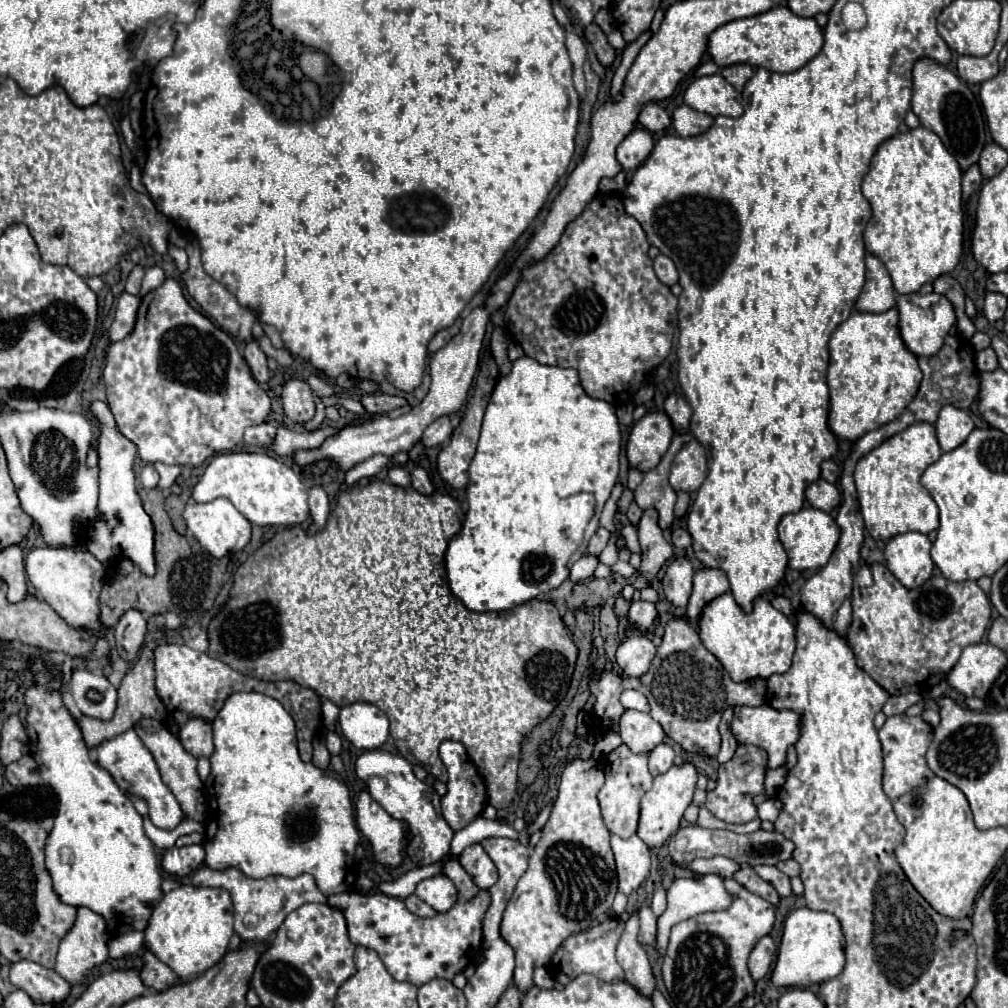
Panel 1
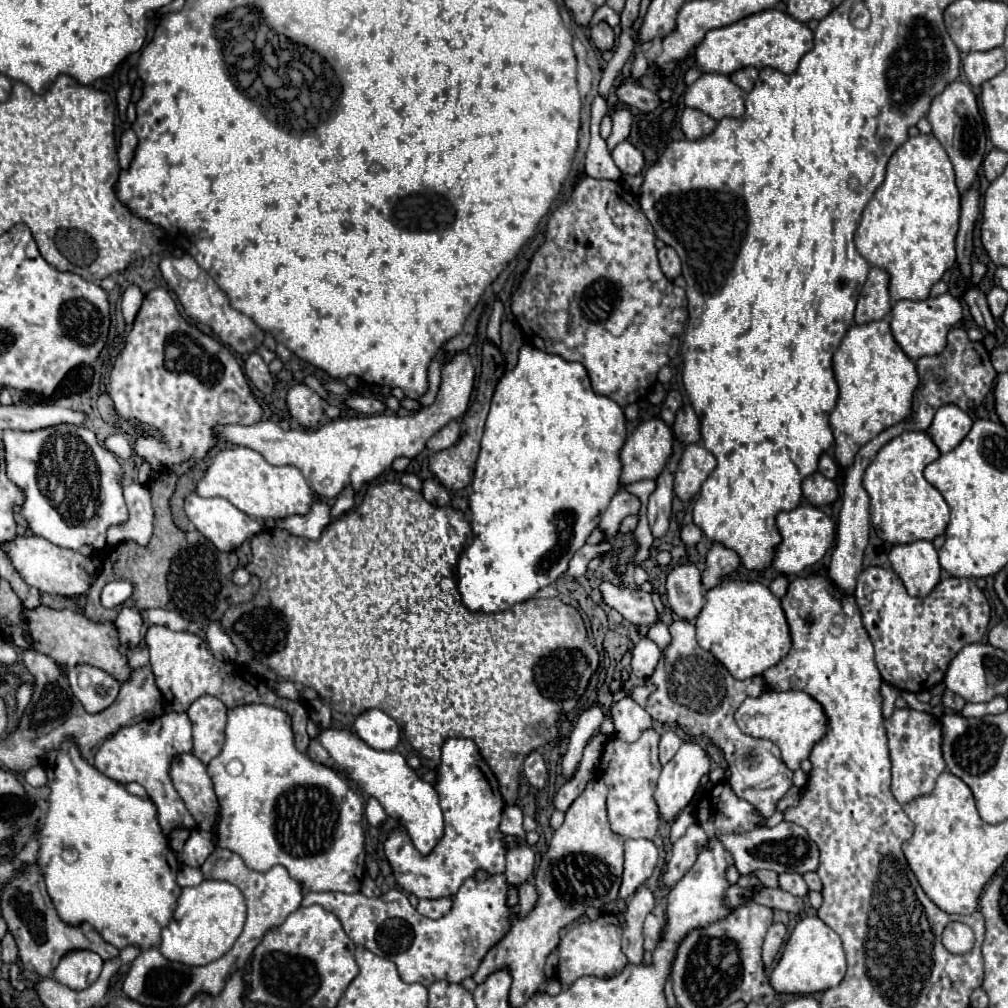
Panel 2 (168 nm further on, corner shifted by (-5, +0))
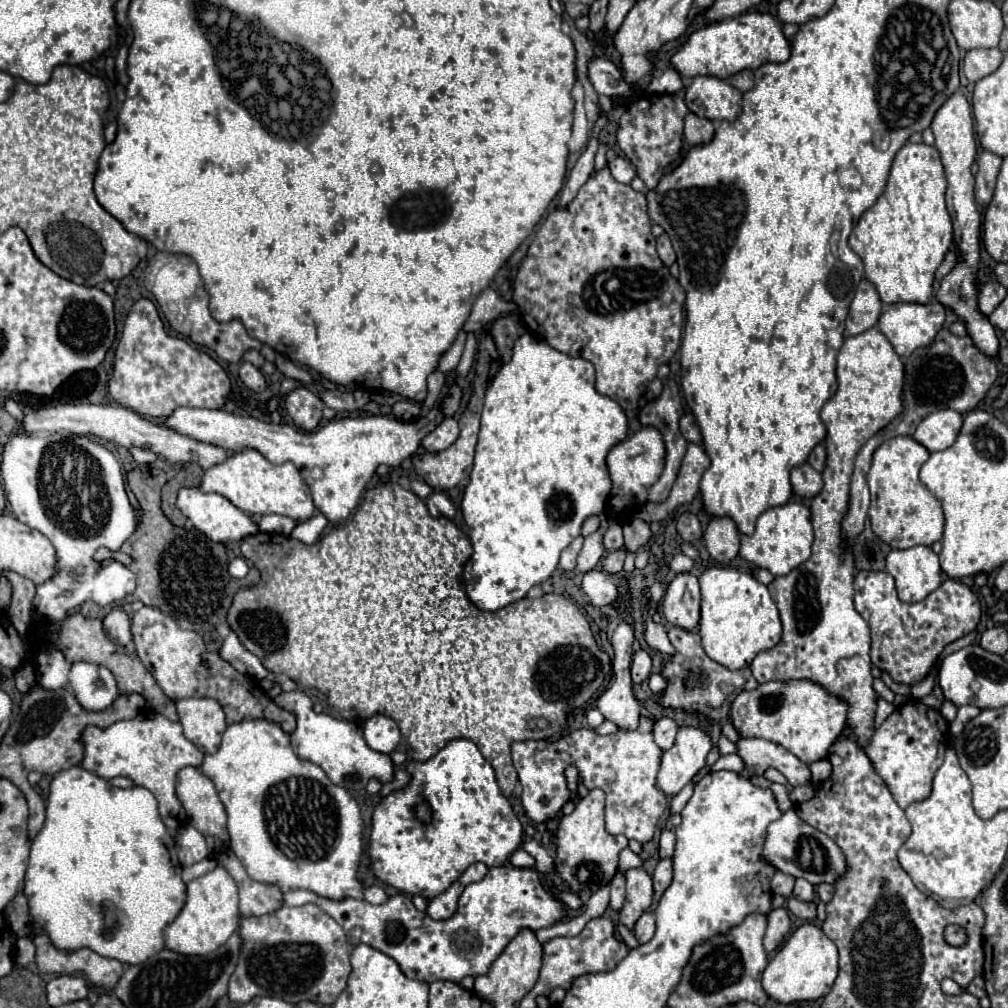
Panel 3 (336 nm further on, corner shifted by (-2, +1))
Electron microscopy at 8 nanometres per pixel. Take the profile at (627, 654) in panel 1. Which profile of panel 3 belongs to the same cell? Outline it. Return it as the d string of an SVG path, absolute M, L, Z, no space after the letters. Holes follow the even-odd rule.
M638 649L634 653L634 659L632 659L632 681L634 683L644 683L648 677L650 677L650 669L652 669L652 659L648 655L648 651L644 649Z

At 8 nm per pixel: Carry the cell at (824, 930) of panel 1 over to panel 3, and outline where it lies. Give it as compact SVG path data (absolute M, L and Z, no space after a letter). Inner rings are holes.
M814 923L800 925L782 945L782 949L772 957L764 975L764 991L778 1003L796 1003L796 1001L816 1001L832 989L832 983L838 977L838 949L832 939Z

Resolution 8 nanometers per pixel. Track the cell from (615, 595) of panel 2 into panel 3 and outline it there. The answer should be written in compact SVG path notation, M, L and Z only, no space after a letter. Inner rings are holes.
M592 569L590 573L584 575L582 591L590 597L592 605L596 605L596 607L612 605L620 597L620 591L614 585L612 575L608 575L604 571L598 571L598 569Z

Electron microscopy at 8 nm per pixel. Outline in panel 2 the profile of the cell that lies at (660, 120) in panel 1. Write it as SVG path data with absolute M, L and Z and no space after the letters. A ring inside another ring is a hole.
M621 82L615 88L615 94L617 94L619 102L623 102L625 106L639 108L641 112L651 112L661 104L661 100L655 92L639 86L639 84L633 84L633 82Z

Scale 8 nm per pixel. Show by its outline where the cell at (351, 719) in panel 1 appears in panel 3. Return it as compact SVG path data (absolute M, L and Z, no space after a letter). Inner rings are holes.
M374 715L364 721L364 739L374 751L392 753L400 743L400 729L390 717Z

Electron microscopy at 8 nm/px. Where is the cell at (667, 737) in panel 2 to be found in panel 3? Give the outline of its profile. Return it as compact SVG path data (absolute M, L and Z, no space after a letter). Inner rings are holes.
M668 717L654 723L654 741L662 751L668 751L674 745L676 733L678 733L678 725Z

